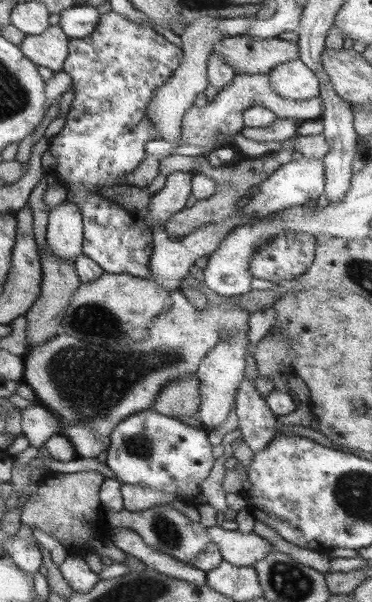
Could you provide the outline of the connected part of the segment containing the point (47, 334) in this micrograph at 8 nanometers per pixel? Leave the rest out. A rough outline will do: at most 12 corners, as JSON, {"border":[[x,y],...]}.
{"border":[[47,244],[42,283],[24,313],[30,347],[63,333],[64,310],[81,281],[74,260]]}

